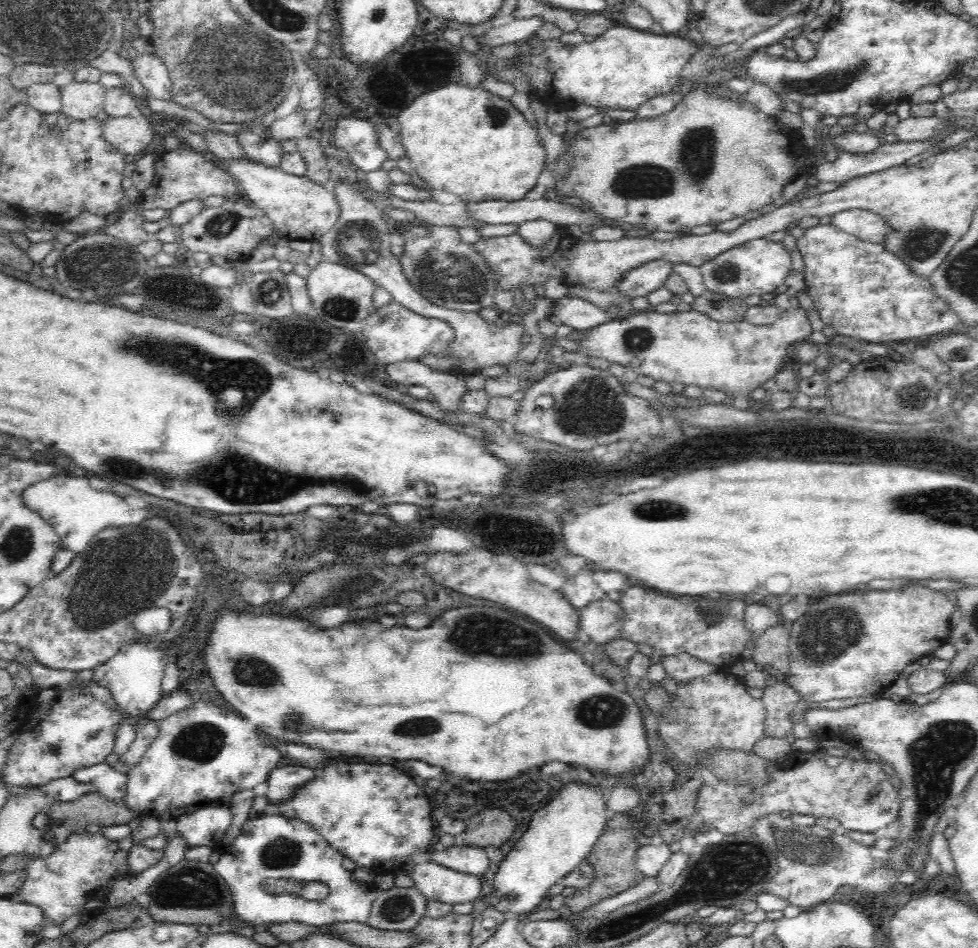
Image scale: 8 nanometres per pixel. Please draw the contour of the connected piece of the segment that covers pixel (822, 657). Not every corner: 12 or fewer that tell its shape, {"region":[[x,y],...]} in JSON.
{"region":[[922,586],[818,600],[782,678],[810,702],[877,699],[948,642]]}

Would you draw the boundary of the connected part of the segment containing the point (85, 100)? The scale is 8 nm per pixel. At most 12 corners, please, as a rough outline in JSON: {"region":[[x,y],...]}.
{"region":[[92,82],[59,89],[61,112],[74,120],[103,111],[106,91]]}

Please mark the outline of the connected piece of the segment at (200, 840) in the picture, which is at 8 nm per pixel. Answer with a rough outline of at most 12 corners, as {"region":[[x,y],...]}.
{"region":[[229,805],[194,809],[176,820],[193,847],[221,849]]}

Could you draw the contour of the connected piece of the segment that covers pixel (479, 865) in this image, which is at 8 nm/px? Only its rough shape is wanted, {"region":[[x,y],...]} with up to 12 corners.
{"region":[[454,845],[432,854],[448,870],[480,878],[488,869],[484,848]]}

